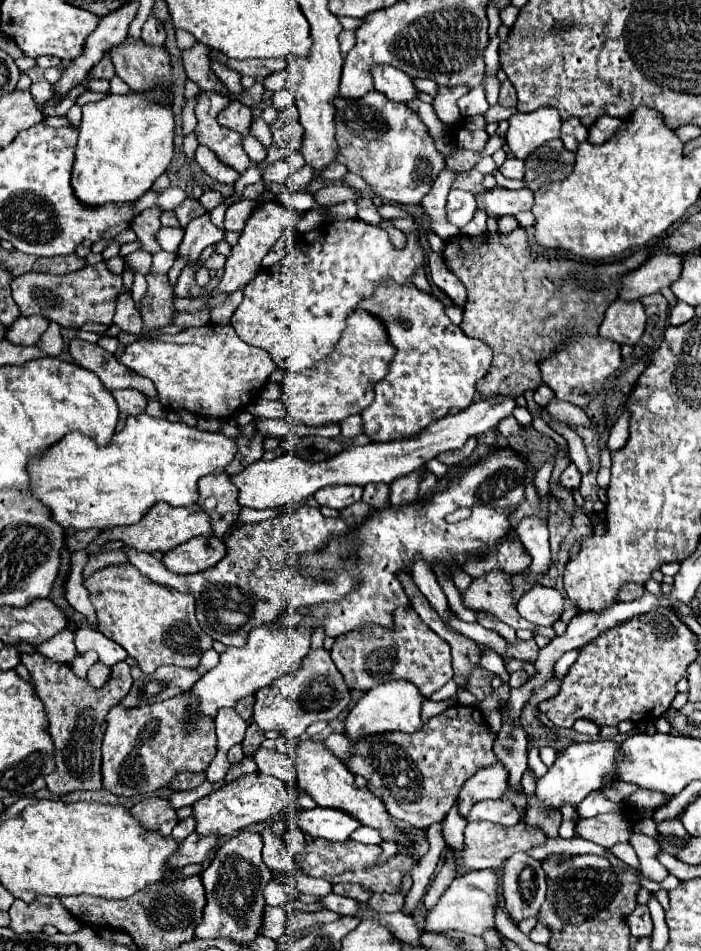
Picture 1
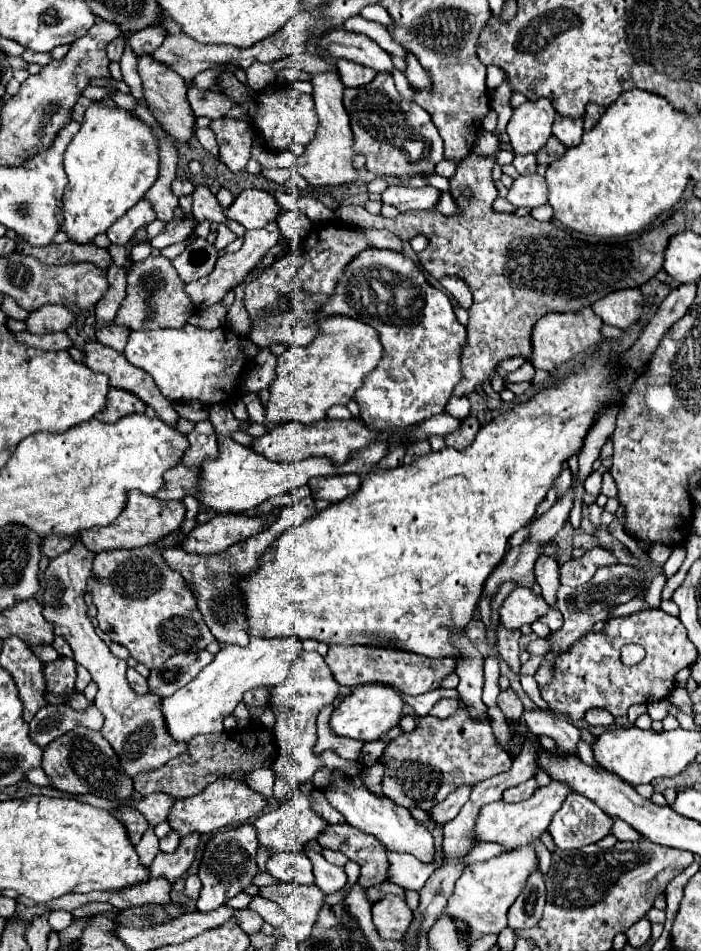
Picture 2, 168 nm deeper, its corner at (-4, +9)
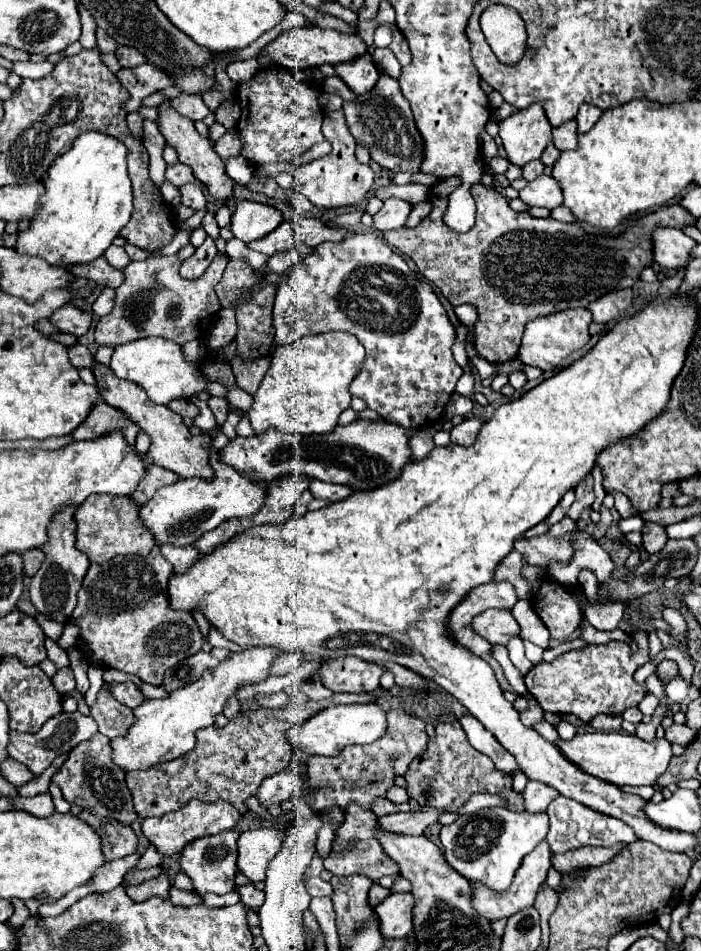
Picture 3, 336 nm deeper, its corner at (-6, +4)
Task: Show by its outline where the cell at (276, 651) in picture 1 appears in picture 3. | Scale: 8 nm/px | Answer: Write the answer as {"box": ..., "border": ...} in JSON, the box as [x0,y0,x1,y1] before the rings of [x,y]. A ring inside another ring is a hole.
{"box":[111,646,285,772],"border":[[[269,646],[245,648],[239,654],[233,652],[233,654],[229,654],[229,658],[225,658],[223,662],[219,662],[219,666],[215,670],[205,672],[205,676],[201,676],[201,680],[197,680],[193,684],[187,684],[185,688],[179,688],[179,690],[171,692],[167,698],[161,698],[161,700],[145,700],[139,708],[133,710],[137,722],[129,728],[129,734],[125,738],[111,740],[111,746],[113,746],[113,762],[119,764],[125,772],[129,772],[129,770],[145,770],[145,768],[149,768],[153,764],[179,758],[181,754],[193,750],[193,746],[195,746],[195,732],[199,728],[213,726],[215,724],[215,716],[225,710],[227,700],[241,686],[255,686],[255,684],[267,680],[269,678],[269,672],[271,672],[271,666],[275,664],[277,656],[281,656],[281,654],[285,654],[285,652],[281,652],[279,648],[269,648]]]}

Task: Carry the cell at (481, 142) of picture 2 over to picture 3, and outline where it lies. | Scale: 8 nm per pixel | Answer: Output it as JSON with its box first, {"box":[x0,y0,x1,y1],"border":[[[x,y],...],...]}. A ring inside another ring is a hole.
{"box":[487,156,509,174],"border":[[[493,156],[487,160],[487,170],[491,174],[503,174],[507,170],[507,166],[509,166],[509,160],[501,158],[501,156]]]}

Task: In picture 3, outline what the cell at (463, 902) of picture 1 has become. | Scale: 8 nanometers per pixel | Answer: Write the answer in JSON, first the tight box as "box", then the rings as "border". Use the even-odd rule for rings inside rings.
{"box":[469,840,551,922],"border":[[[543,840],[531,854],[527,854],[523,858],[523,862],[521,862],[521,866],[515,874],[513,884],[505,892],[493,892],[491,888],[485,888],[483,884],[477,884],[475,880],[469,880],[469,884],[473,888],[473,908],[477,910],[477,914],[481,918],[485,918],[489,922],[495,922],[495,920],[501,920],[501,918],[511,918],[515,912],[521,912],[535,902],[539,886],[545,882],[549,868],[551,868],[551,850],[549,850],[549,844]]]}

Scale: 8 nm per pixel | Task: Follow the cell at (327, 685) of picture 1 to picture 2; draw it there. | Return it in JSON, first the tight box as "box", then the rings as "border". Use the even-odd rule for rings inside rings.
{"box":[271,653,363,789],"border":[[[301,653],[295,665],[289,669],[289,677],[285,683],[279,687],[271,689],[271,707],[277,711],[277,723],[273,727],[275,731],[275,743],[279,747],[279,757],[271,765],[275,779],[285,779],[293,789],[299,789],[301,785],[309,783],[313,773],[319,767],[329,767],[330,769],[341,769],[349,777],[357,776],[361,773],[363,766],[358,761],[347,761],[341,759],[333,750],[325,750],[316,755],[313,753],[313,745],[317,741],[317,727],[315,727],[315,717],[321,707],[335,703],[339,693],[339,683],[331,679],[331,671],[325,663],[325,659],[317,653]]]}

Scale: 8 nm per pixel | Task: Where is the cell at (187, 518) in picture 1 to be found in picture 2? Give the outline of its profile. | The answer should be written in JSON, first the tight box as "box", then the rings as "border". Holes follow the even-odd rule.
{"box":[79,491,185,553],"border":[[[129,491],[125,509],[115,519],[115,523],[111,523],[107,527],[93,527],[91,531],[81,531],[79,539],[93,553],[145,547],[145,545],[157,543],[159,539],[173,533],[181,525],[183,519],[185,519],[185,505],[181,501],[161,501],[151,495],[143,495],[141,491]]]}

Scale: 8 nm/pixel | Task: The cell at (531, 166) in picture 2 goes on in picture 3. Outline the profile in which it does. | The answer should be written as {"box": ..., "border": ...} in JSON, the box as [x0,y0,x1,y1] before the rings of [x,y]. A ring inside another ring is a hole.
{"box":[523,160,543,180],"border":[[[531,160],[529,164],[525,164],[523,166],[523,178],[525,180],[535,180],[537,176],[541,176],[543,174],[543,162],[541,160]]]}

